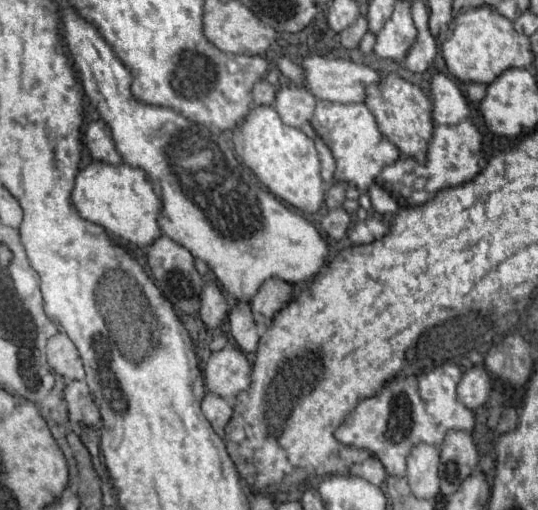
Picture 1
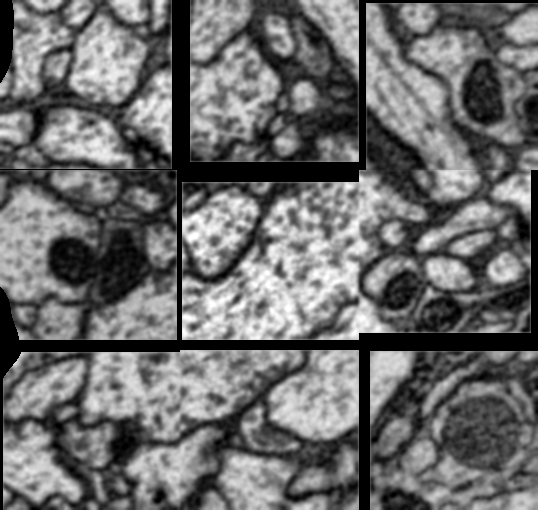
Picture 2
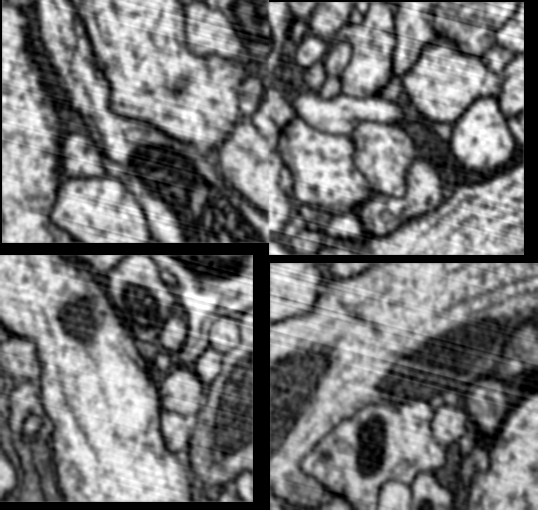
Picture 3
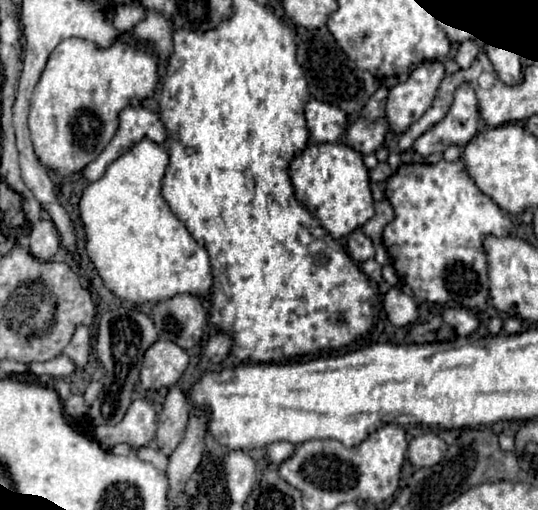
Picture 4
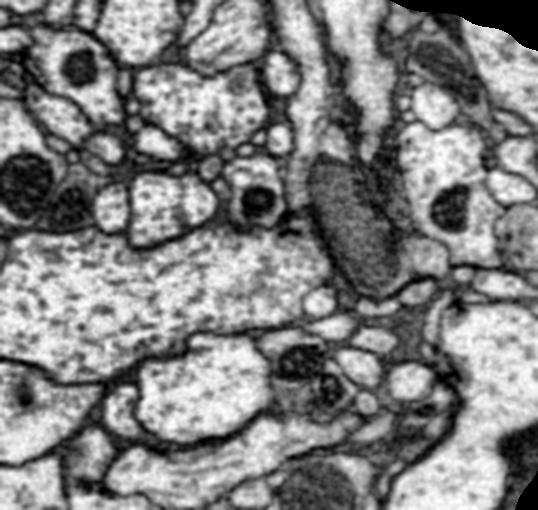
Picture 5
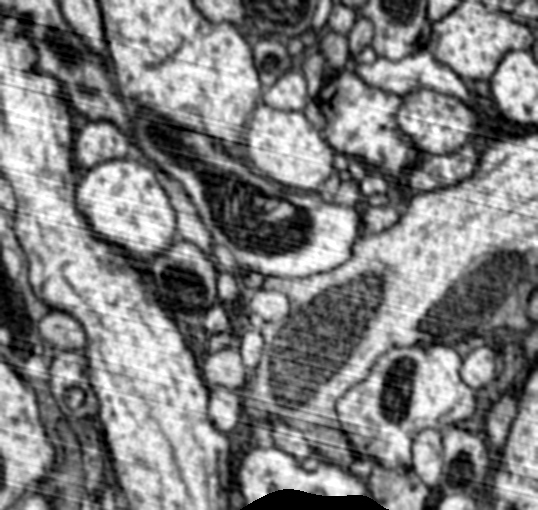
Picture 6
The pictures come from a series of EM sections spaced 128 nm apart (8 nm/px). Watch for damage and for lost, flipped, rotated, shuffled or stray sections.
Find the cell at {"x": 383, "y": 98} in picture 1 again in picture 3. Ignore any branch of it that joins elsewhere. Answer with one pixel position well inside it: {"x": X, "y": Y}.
{"x": 382, "y": 151}

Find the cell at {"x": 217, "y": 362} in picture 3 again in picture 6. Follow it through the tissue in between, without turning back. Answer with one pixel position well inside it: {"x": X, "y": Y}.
{"x": 252, "y": 342}

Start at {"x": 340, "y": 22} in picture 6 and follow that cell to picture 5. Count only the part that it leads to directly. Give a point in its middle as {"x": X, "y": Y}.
{"x": 111, "y": 150}

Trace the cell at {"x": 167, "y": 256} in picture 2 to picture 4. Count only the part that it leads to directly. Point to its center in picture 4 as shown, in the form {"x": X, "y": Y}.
{"x": 326, "y": 125}

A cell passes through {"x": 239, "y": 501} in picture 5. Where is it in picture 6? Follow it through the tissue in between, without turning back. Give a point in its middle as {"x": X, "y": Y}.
{"x": 59, "y": 328}

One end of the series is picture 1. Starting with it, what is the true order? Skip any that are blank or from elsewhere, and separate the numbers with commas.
1, 3, 6, 5, 2, 4

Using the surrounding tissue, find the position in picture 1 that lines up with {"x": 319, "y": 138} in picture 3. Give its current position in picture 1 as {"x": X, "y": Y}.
{"x": 354, "y": 111}

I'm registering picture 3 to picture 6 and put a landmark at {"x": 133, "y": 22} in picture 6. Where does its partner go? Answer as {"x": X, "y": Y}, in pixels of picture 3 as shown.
{"x": 117, "y": 44}

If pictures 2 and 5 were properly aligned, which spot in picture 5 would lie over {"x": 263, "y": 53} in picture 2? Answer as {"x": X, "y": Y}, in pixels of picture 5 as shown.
{"x": 270, "y": 80}

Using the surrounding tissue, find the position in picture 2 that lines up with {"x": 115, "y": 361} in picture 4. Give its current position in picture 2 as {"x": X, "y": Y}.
{"x": 469, "y": 318}

